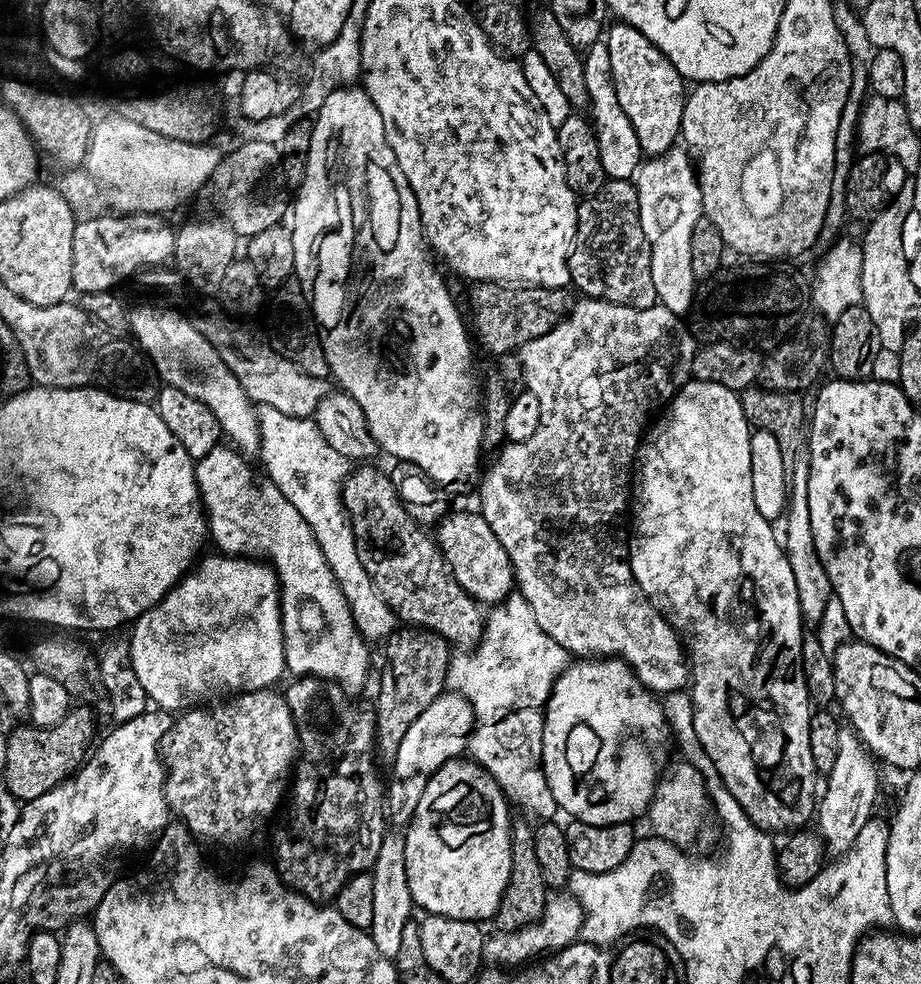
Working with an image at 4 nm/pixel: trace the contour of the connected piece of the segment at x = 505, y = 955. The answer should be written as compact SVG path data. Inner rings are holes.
M564 890L557 891L549 895L542 918L538 918L530 926L519 928L514 932L497 931L496 936L489 935L484 941L483 963L488 966L527 965L545 954L558 953L577 943L582 925L584 925L584 911L575 896Z

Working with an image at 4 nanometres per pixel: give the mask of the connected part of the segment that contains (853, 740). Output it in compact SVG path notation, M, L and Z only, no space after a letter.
M844 730L840 736L838 758L835 759L834 768L826 775L828 785L825 788L823 785L818 811L814 816L815 823L820 823L818 831L824 840L824 851L832 858L843 858L851 852L858 834L862 834L862 826L873 819L872 807L876 804L877 765L873 757L855 732Z

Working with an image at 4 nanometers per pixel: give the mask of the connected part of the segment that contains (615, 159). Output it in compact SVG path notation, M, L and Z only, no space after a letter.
M597 42L583 53L584 73L586 74L586 94L591 123L596 130L596 141L602 158L602 170L609 180L632 180L636 169L642 163L642 153L638 134L626 118L626 110L618 103L618 94L614 94L614 74L610 70L610 50L607 43Z

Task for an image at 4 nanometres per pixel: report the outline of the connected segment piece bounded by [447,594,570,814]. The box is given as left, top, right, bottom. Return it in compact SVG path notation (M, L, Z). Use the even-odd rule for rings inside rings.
M513 594L487 613L484 636L475 649L453 655L452 663L448 665L447 687L466 698L472 707L474 727L468 738L467 755L500 783L500 788L515 807L517 804L528 814L533 808L553 808L556 805L544 773L542 730L544 709L548 707L554 682L569 663L569 652L558 646L546 630L538 628L538 618L534 618L534 610L530 610L526 598Z

